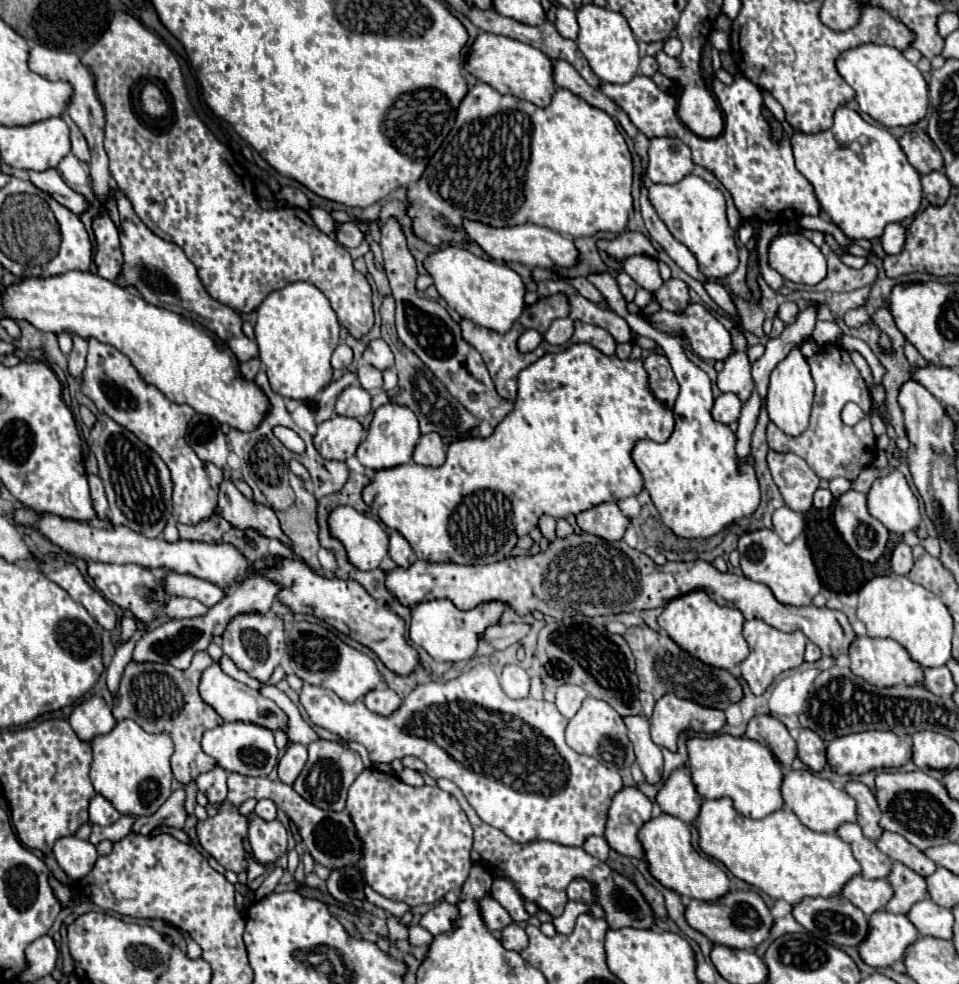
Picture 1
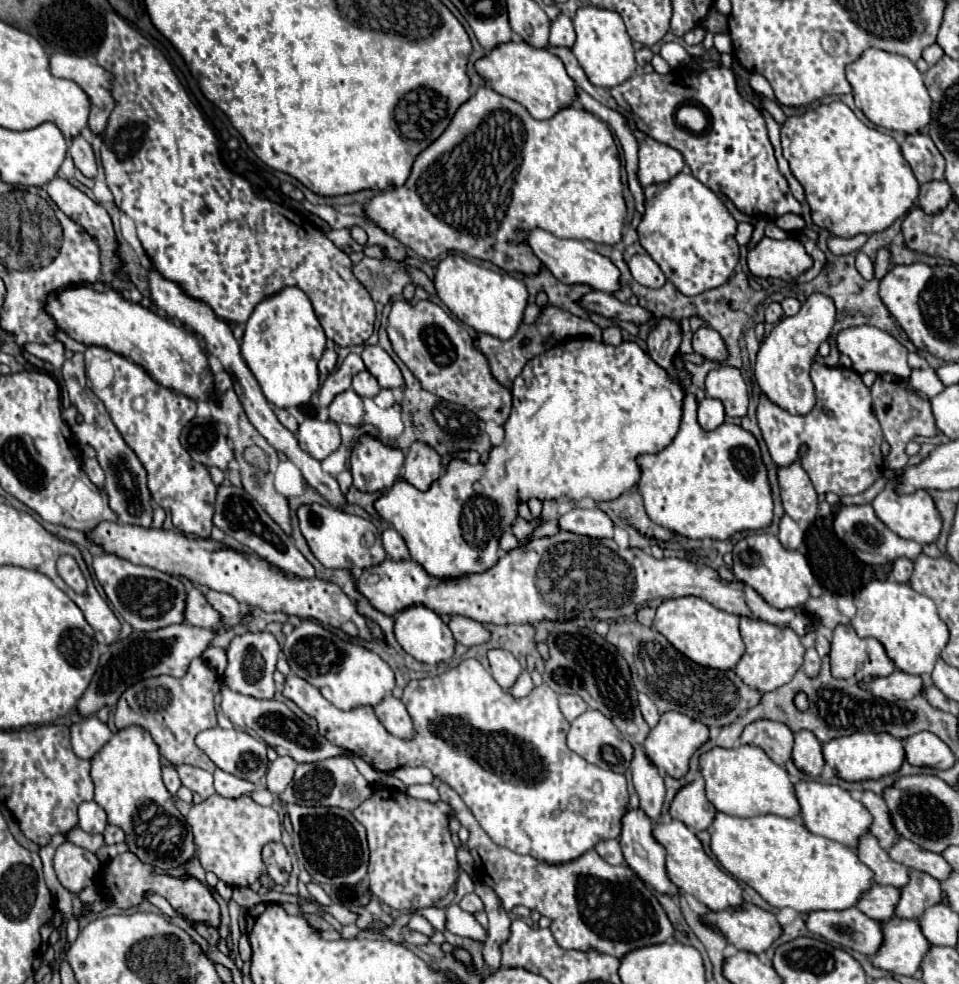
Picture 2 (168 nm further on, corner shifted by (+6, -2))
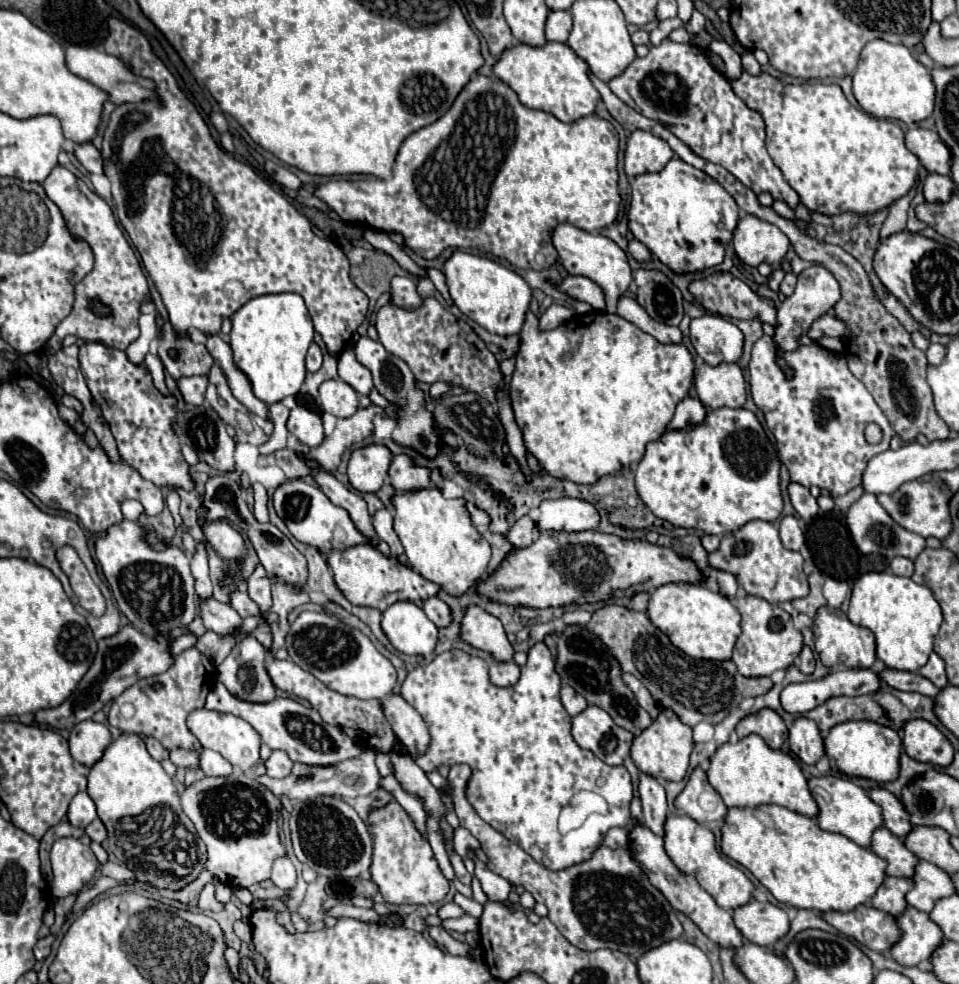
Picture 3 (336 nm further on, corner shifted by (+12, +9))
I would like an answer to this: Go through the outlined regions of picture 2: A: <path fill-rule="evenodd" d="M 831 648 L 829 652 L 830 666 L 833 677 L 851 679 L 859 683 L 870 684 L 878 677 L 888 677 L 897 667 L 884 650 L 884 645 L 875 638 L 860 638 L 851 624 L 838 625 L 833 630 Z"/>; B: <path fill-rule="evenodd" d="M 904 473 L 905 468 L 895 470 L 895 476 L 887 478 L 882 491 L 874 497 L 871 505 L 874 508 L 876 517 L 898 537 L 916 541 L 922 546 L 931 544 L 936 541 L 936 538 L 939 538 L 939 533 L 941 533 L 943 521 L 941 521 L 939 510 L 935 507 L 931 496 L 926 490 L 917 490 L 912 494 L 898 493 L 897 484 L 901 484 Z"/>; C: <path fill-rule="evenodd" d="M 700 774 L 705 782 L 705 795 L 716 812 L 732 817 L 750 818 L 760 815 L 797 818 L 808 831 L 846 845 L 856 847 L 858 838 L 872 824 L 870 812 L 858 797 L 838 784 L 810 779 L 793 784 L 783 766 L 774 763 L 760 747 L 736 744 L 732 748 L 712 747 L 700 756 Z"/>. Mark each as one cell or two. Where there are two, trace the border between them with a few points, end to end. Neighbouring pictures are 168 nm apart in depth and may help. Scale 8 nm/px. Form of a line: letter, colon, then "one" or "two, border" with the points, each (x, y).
A: one
B: one
C: two, border (794, 784), (793, 792), (799, 807), (798, 818)

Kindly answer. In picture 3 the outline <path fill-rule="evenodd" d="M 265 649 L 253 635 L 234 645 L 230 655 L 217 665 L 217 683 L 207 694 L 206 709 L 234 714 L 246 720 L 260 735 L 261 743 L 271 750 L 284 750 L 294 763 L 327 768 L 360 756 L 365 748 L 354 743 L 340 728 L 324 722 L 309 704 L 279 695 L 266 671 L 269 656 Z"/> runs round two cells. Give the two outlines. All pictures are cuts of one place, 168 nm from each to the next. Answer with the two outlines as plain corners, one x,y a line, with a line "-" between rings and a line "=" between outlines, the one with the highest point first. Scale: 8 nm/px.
253,635
246,636
234,645
230,655
226,657
221,664
217,665
217,681
226,686
232,696
238,697
238,700
251,703
267,703
275,700
279,692
272,684
270,676
266,671
266,660
269,656
265,654
266,647
258,641
=
217,681
207,694
205,707
207,710
234,714
246,720
260,735
261,743
266,744
271,750
284,750
294,763
327,768
344,760
357,758
365,750
360,744
354,743
354,740
340,728
324,722
309,704
291,696
279,695
267,703
245,702
232,696
226,686

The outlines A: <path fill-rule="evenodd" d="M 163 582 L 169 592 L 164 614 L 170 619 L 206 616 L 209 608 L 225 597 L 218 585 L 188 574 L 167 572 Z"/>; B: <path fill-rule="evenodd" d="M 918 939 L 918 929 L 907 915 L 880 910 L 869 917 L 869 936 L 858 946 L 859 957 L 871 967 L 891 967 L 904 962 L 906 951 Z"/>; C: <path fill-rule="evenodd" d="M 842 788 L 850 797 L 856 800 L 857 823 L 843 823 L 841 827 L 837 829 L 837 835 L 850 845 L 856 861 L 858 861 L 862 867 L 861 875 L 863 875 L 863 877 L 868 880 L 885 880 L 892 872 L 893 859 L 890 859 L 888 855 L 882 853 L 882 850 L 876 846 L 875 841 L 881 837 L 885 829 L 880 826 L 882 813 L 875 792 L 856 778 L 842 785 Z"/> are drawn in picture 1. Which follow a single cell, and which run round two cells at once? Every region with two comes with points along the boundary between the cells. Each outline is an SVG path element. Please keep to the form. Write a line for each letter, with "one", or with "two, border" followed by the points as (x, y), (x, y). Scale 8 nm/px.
A: two, border (169, 596), (179, 595), (196, 598), (209, 607)
B: one
C: two, border (856, 824), (864, 834), (874, 842)

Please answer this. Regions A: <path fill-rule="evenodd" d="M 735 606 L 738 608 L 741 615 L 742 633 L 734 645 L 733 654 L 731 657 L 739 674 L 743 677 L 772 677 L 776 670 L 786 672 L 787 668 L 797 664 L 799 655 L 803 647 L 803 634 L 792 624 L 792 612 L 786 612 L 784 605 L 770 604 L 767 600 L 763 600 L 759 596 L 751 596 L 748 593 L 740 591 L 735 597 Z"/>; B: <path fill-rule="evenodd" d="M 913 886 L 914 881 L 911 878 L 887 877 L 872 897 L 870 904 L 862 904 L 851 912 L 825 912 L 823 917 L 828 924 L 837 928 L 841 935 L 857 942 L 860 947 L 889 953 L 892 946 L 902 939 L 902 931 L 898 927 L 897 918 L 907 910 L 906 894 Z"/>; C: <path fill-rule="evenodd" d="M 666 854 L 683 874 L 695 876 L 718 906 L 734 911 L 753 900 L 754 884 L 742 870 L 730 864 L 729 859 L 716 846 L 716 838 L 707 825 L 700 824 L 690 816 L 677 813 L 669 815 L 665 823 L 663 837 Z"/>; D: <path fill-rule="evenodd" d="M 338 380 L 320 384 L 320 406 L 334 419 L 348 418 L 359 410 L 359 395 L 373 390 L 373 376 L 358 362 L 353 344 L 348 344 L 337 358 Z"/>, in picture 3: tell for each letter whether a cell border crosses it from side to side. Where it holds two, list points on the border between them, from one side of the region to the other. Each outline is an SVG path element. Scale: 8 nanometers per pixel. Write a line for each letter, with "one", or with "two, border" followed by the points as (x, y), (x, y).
A: one
B: two, border (869, 904), (883, 911), (896, 918)
C: one
D: two, border (339, 377), (349, 385), (359, 394)

